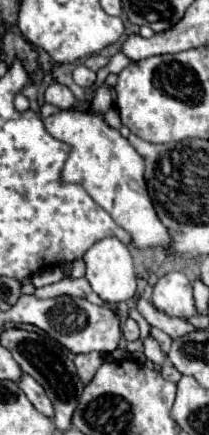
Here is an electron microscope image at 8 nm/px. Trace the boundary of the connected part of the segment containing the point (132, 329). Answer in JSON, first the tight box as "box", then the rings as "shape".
{"box":[121,317,139,341],"shape":[[[131,317],[123,321],[121,329],[123,329],[123,337],[125,337],[127,341],[137,341],[137,339],[139,339],[139,325],[137,325]]]}

